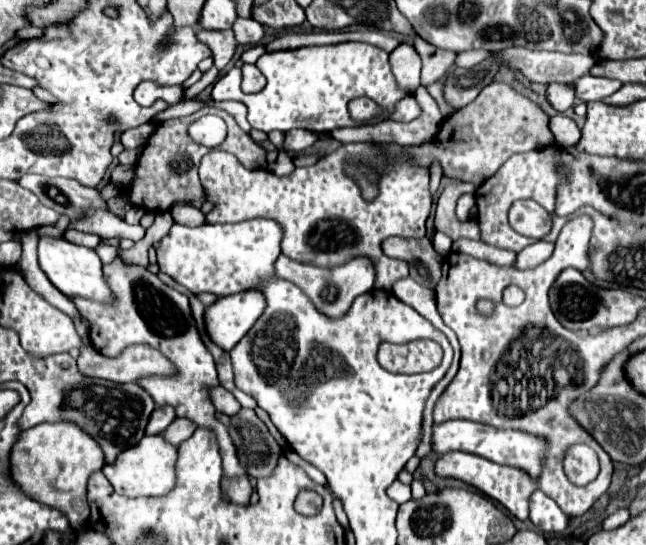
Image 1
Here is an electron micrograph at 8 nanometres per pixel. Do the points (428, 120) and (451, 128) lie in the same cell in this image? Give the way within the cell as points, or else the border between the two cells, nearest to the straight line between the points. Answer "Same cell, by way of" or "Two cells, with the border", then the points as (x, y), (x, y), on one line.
Two cells, with the border (380, 145), (395, 144), (401, 147), (420, 147), (424, 144), (433, 142), (437, 139), (437, 135), (440, 131), (440, 126), (442, 125), (443, 119)

